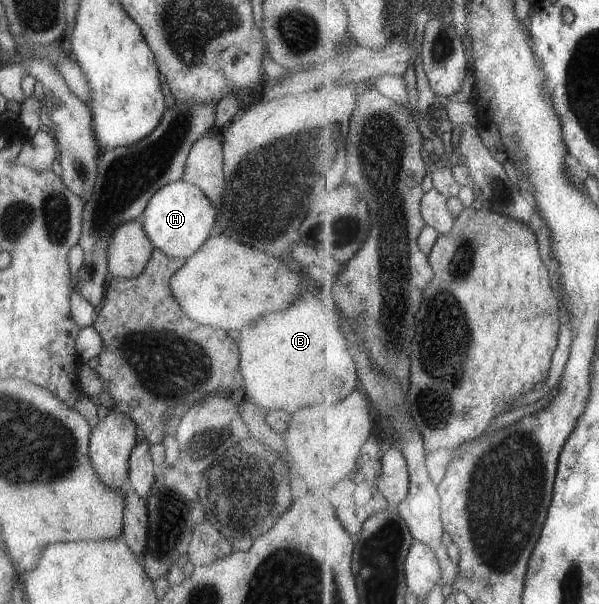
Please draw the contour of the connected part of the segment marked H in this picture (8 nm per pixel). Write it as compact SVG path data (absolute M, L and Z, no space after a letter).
M177 180L155 192L140 221L154 248L166 256L187 260L196 254L214 233L217 220L217 210L201 188L185 180Z

